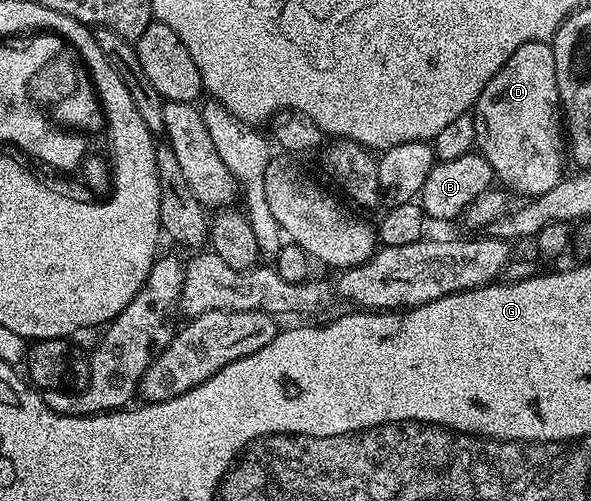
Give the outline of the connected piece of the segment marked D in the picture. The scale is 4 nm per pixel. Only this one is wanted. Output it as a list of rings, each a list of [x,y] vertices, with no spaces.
[[[548,42],[519,45],[519,49],[515,49],[515,53],[501,64],[499,73],[487,81],[483,93],[479,93],[477,98],[475,133],[476,150],[492,165],[496,178],[500,182],[502,179],[510,192],[518,191],[525,195],[521,197],[532,197],[555,189],[567,171],[567,135],[563,130],[561,98],[555,77],[555,53]]]

